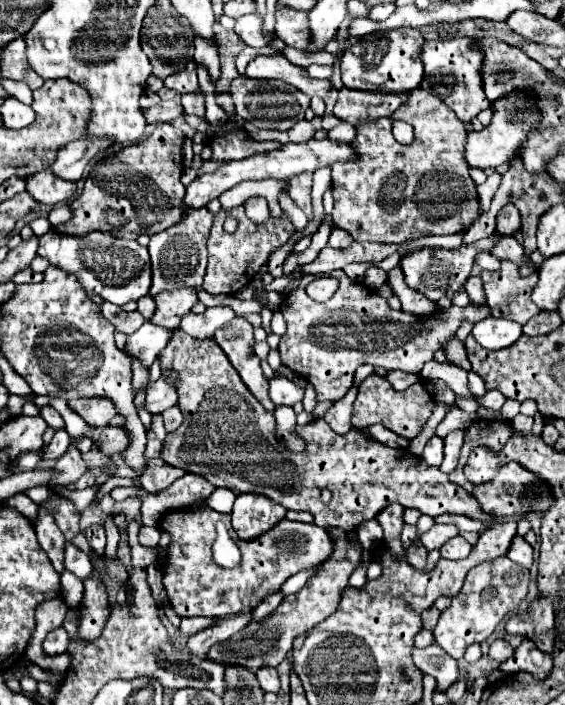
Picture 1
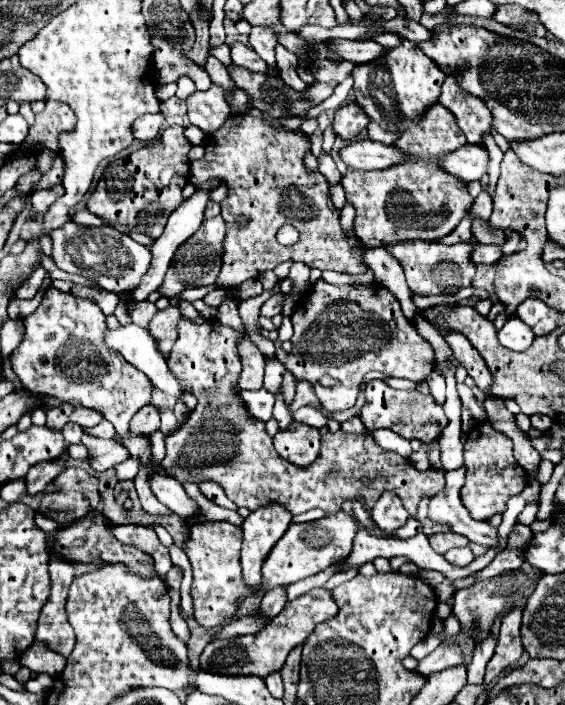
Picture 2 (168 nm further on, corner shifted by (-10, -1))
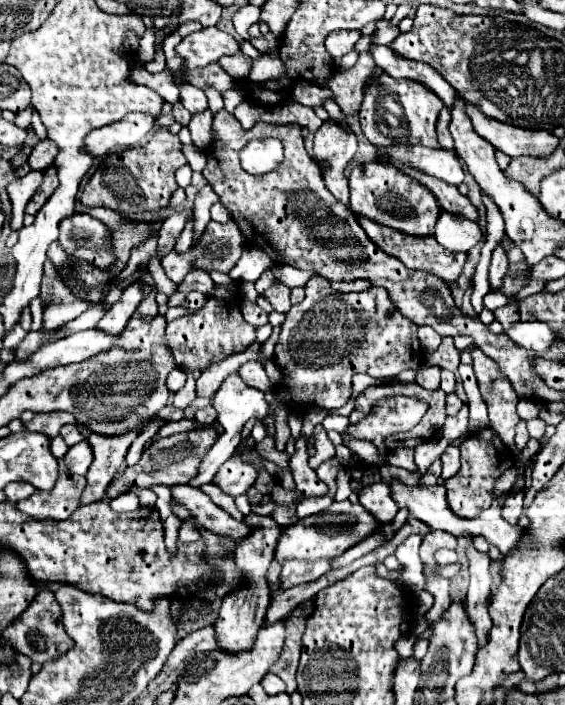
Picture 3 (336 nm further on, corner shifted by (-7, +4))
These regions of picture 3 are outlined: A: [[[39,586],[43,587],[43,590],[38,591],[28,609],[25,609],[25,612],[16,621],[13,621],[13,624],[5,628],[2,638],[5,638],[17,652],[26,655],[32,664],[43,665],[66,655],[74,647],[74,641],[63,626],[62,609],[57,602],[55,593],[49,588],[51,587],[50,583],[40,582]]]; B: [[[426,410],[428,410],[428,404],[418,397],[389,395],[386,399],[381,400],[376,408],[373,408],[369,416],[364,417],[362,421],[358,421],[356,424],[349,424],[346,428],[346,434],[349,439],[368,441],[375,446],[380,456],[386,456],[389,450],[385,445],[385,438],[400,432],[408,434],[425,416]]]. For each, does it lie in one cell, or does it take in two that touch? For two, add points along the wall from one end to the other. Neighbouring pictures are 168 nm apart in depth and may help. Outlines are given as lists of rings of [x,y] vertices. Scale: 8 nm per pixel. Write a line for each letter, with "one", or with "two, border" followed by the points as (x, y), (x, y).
A: one
B: one

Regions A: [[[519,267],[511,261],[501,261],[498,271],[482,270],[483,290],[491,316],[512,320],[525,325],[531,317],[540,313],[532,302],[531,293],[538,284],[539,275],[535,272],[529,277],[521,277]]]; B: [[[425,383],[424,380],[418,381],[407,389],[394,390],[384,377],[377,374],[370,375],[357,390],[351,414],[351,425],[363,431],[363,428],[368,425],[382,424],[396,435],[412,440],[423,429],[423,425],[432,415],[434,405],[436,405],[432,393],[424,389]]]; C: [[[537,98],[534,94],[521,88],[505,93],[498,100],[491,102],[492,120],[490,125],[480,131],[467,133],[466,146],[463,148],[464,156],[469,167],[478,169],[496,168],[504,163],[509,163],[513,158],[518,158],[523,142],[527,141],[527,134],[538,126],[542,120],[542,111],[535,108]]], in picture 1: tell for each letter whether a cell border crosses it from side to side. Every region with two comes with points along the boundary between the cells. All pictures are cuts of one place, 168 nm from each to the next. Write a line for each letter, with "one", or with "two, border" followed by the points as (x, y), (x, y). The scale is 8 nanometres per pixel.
A: one
B: one
C: one

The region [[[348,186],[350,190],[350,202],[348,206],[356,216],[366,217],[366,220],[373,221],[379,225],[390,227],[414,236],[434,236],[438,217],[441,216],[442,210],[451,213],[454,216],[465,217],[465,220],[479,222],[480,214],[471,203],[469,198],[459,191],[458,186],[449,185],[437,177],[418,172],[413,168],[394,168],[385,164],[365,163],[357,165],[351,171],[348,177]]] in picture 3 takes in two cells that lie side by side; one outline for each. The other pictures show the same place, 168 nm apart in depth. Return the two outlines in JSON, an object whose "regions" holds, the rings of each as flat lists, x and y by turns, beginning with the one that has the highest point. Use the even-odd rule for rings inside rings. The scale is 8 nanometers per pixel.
{"regions":[[[385,164,357,165,348,177,350,202,348,206,356,216,366,217,379,225,414,236,434,236,442,208,437,197,422,182,409,177,400,168]],[[402,168,401,171,422,182,423,186,428,187,437,197,437,202,440,202,440,207,445,212,454,216,465,217,465,220,475,221,475,223,479,222,480,214,477,207,471,203,469,198,462,195,458,186,449,185,437,177,431,177,413,168]]]}

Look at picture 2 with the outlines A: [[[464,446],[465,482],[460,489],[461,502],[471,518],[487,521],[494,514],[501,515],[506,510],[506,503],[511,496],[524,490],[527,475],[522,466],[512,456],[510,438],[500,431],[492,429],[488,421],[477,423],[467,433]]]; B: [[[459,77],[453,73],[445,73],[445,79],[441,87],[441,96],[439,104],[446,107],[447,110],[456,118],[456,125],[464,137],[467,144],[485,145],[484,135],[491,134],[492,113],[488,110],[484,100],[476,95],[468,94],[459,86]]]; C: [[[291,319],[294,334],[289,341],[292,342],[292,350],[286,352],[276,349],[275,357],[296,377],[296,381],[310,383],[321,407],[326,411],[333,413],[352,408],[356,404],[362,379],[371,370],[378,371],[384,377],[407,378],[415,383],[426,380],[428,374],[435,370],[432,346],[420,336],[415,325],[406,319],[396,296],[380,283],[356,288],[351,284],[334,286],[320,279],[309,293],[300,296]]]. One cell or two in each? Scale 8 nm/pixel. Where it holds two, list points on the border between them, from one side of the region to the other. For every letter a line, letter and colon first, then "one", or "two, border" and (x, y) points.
A: one
B: one
C: one

